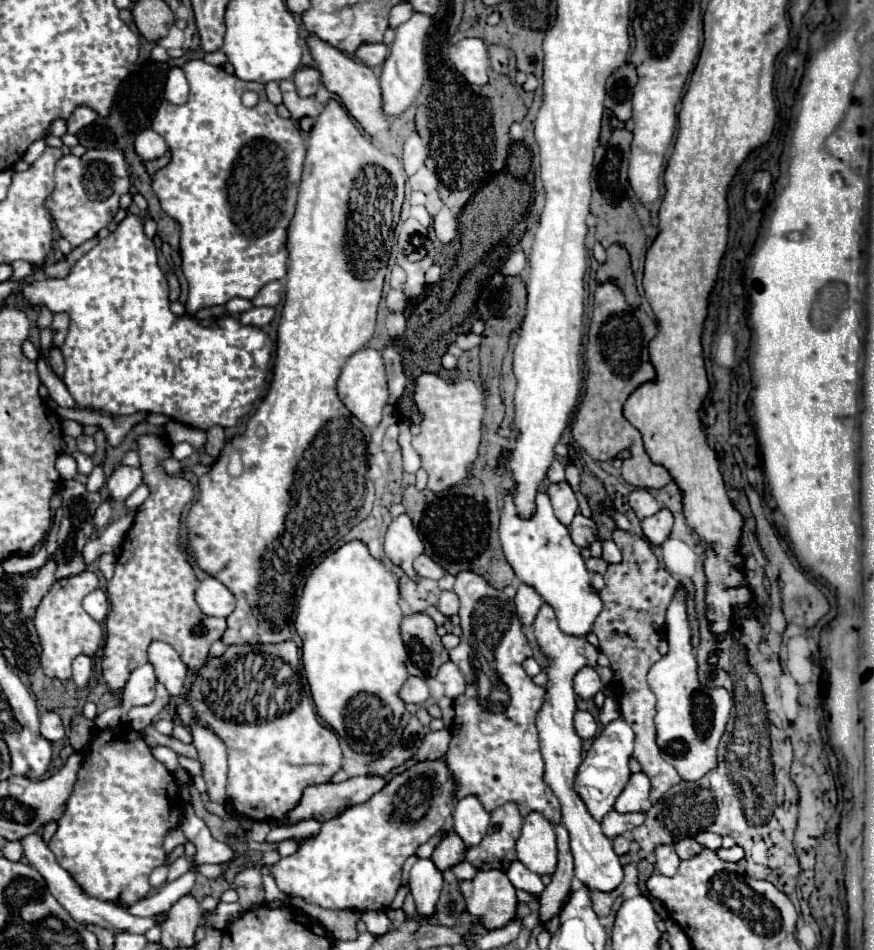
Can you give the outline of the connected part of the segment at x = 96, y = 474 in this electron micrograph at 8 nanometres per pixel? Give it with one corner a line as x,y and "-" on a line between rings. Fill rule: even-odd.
95,467
93,473
89,475
87,489
89,489
89,491
99,491
103,485
105,485
105,473
103,473
103,467

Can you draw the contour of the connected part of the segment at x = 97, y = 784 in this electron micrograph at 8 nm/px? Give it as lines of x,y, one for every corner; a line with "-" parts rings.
107,729
101,733
87,751
73,793
65,803
65,813
59,819
59,829
49,841
49,849
87,895
121,907
131,907
151,891
149,873
165,863
163,837
181,821
181,797
173,775
163,763
153,759
151,749
137,731
135,741
123,741
119,737
119,733
123,735
121,729

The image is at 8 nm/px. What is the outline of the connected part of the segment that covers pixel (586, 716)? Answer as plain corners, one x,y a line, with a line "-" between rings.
589,711
575,713
575,731
581,739
591,739
597,733
597,723

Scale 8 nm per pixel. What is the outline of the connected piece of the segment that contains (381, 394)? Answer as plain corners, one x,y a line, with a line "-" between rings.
361,349
353,357
347,359
345,367
341,369
341,375
337,379
337,395
343,401
343,405
367,427
377,427
381,421
381,411
387,403
387,377
381,353
375,349

